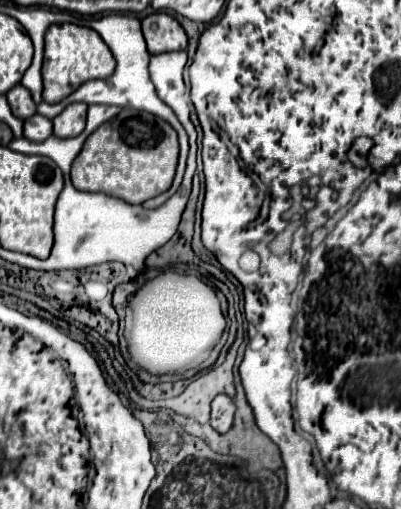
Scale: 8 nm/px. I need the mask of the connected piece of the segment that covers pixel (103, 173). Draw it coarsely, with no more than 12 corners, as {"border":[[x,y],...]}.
{"border":[[124,108],[90,134],[78,190],[142,204],[172,186],[178,134]]}

